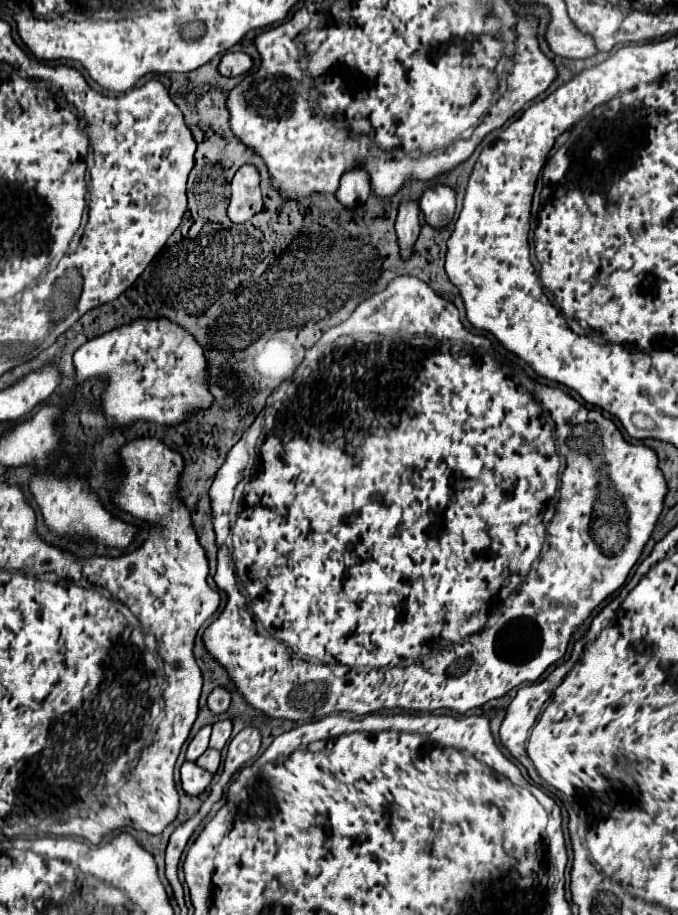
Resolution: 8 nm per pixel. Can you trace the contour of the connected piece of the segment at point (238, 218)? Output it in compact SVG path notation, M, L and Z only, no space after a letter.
M243 165L231 181L231 203L229 217L233 223L245 223L263 207L261 197L261 177L255 165Z

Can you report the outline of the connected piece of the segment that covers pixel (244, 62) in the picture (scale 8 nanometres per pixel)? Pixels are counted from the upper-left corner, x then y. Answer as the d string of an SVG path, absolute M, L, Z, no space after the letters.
M225 53L219 63L219 73L225 77L239 77L251 71L253 59L247 53Z

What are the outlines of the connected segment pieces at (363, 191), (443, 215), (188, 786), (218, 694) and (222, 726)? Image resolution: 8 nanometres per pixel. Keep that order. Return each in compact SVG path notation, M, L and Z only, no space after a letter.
M357 165L357 167L351 167L343 173L341 185L339 185L339 191L335 193L335 197L345 207L351 207L351 205L357 205L357 203L365 203L369 193L371 193L369 175L367 175L365 167Z
M443 183L427 187L419 205L429 225L439 227L439 229L447 227L455 213L455 189Z
M185 761L181 765L181 785L189 795L199 795L205 791L205 787L211 783L213 775L209 771L203 771L197 763Z
M215 687L207 699L207 705L213 713L223 713L229 709L231 705L231 697L233 697L233 691L227 689L227 687Z
M223 719L223 721L217 721L213 725L213 735L211 735L211 743L209 747L213 749L223 749L231 737L231 731L233 731L233 721L231 719Z

